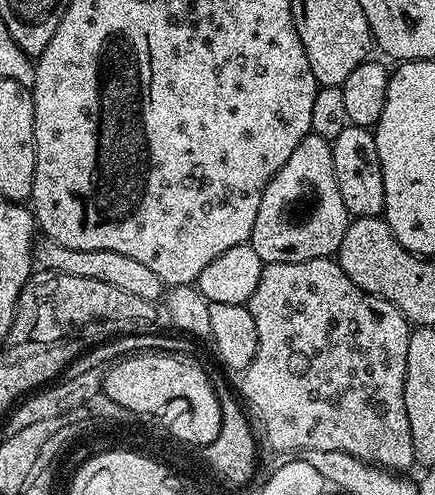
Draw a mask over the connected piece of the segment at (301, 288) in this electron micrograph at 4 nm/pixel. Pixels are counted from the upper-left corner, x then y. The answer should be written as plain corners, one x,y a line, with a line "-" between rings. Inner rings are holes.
327,257
325,259
309,259
308,261
296,261
295,263
268,263
263,266
260,273
260,283
256,285
256,293
252,293
250,302
248,304
250,312
252,313
252,321
256,321
256,337
258,344
256,345
256,357
252,357
250,366
245,371
241,372
240,379
242,379
242,391
240,387
240,395
248,404
250,402
249,410
262,418
262,427
266,430
266,439
270,442
270,447
274,451
294,451
290,453
305,453
308,451
315,451
316,449
324,449
325,451
339,451
340,453
348,453
352,457
356,457
361,463
373,463
379,467
385,467
387,471
395,473
406,473
410,466
415,466
416,460
414,458
414,446
412,445
412,429
408,425
408,413
404,409
404,381
406,380
406,362
408,361
408,341
410,340
410,332
412,324
410,320
404,318
400,313
400,309
396,309
396,305
392,305
388,301
384,301
380,297
376,297
372,293
364,293
356,284
349,279
344,273
344,269
340,269
340,265
333,258

